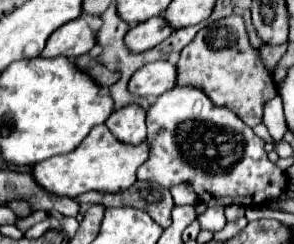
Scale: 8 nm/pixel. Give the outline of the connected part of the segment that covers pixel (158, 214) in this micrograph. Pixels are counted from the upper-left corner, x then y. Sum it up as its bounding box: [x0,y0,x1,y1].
[75,181,173,227]

